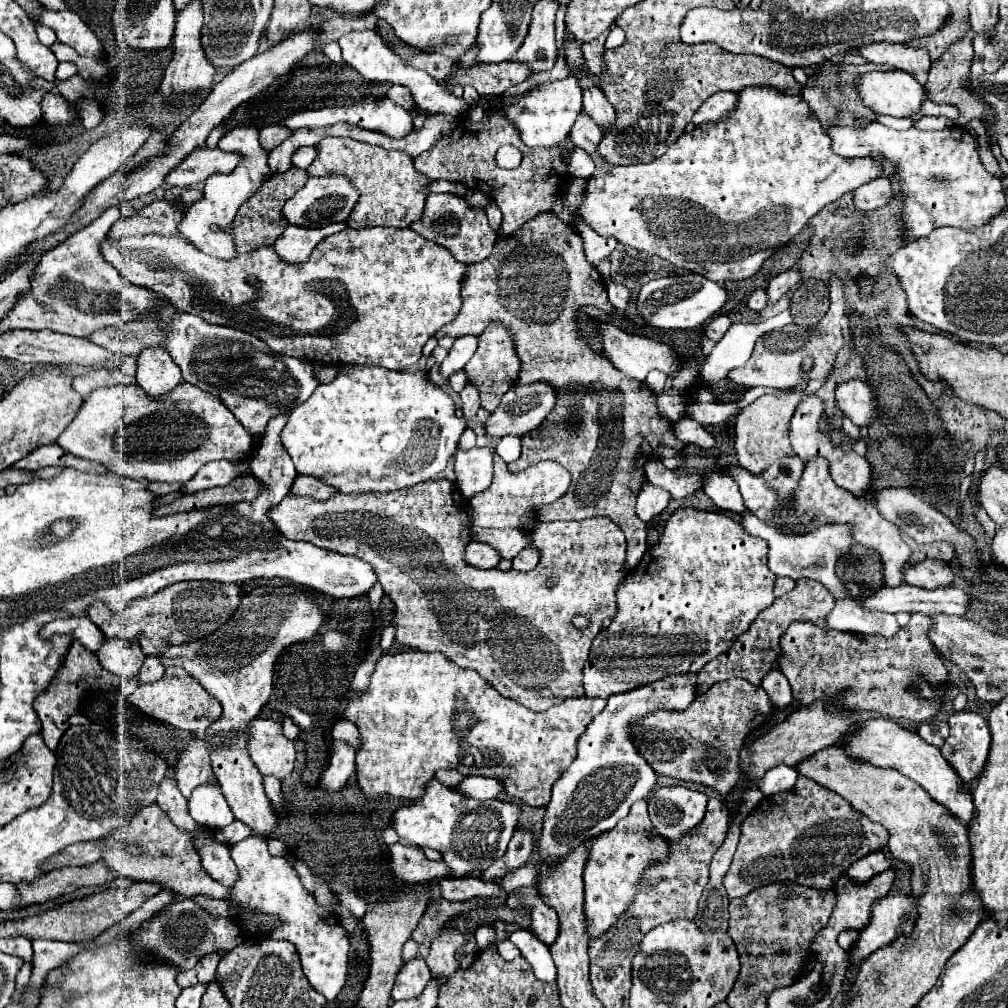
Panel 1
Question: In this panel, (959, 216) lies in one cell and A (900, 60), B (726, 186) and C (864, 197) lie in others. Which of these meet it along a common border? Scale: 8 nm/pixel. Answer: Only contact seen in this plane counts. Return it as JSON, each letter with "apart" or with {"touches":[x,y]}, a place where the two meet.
{"A":"apart","B":{"touches":[845,156]},"C":{"touches":[894,185]}}

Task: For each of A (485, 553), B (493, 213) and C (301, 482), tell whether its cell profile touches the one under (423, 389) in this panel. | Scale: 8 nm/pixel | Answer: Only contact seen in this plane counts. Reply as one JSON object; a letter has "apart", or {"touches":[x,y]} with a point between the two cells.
{"A":"apart","B":"apart","C":{"touches":[319,480]}}

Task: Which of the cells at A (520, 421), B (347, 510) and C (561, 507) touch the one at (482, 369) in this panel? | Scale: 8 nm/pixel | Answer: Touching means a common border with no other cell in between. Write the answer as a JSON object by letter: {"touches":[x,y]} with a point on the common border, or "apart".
{"A":{"touches":[501,398]},"B":"apart","C":{"touches":[513,343]}}

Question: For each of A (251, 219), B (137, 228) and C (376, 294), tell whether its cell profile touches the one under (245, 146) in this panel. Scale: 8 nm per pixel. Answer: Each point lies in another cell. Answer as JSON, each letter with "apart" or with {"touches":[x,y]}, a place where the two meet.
{"A":{"touches":[238,211]},"B":{"touches":[179,222]},"C":{"touches":[205,252]}}

